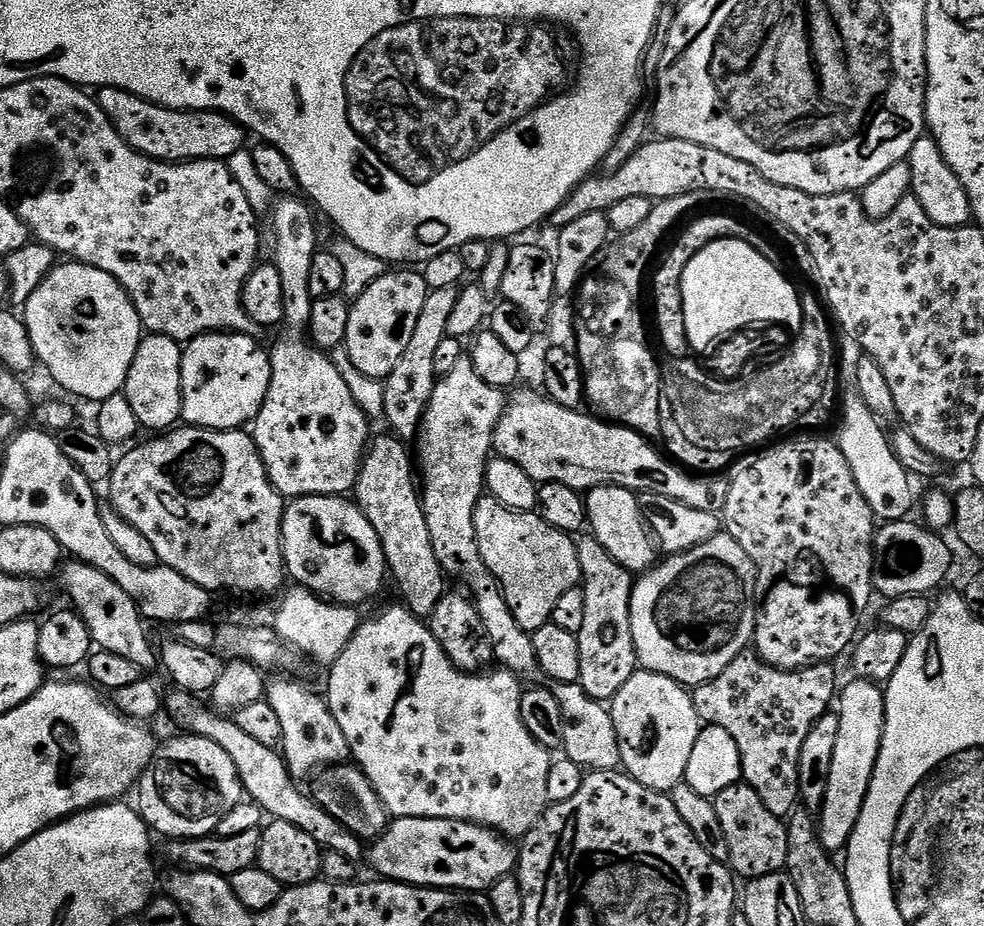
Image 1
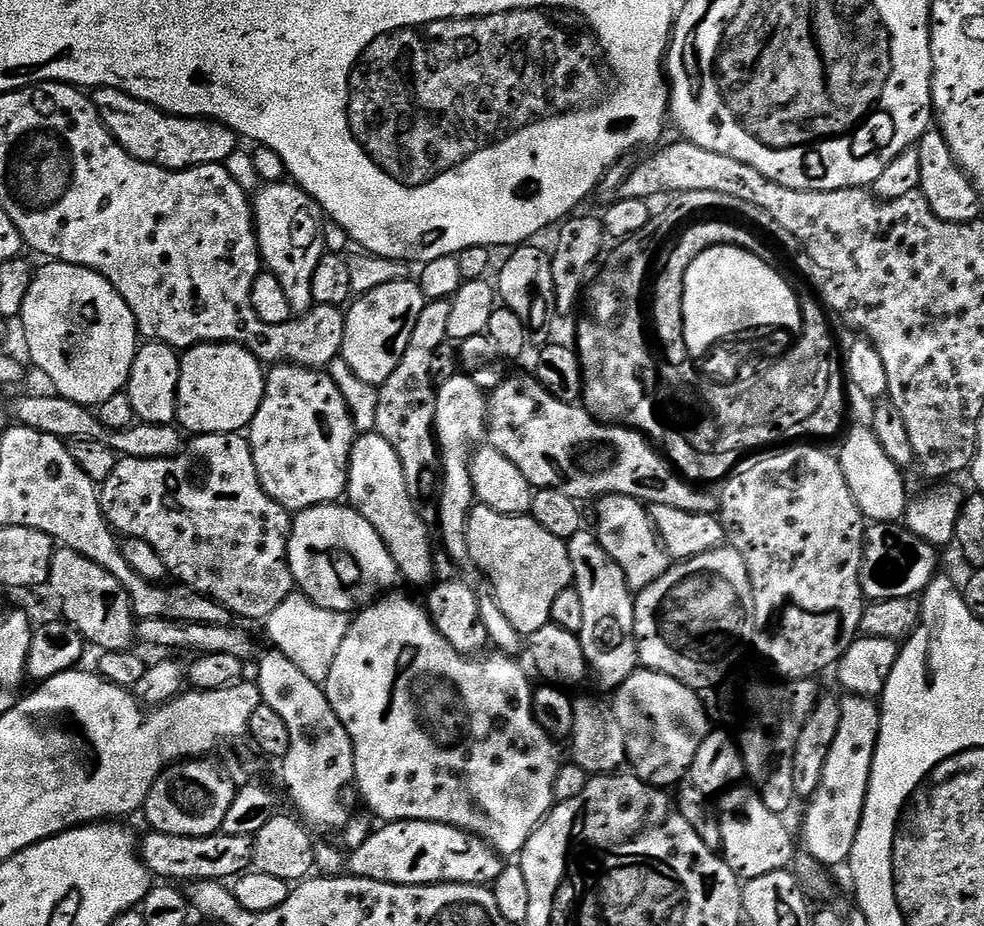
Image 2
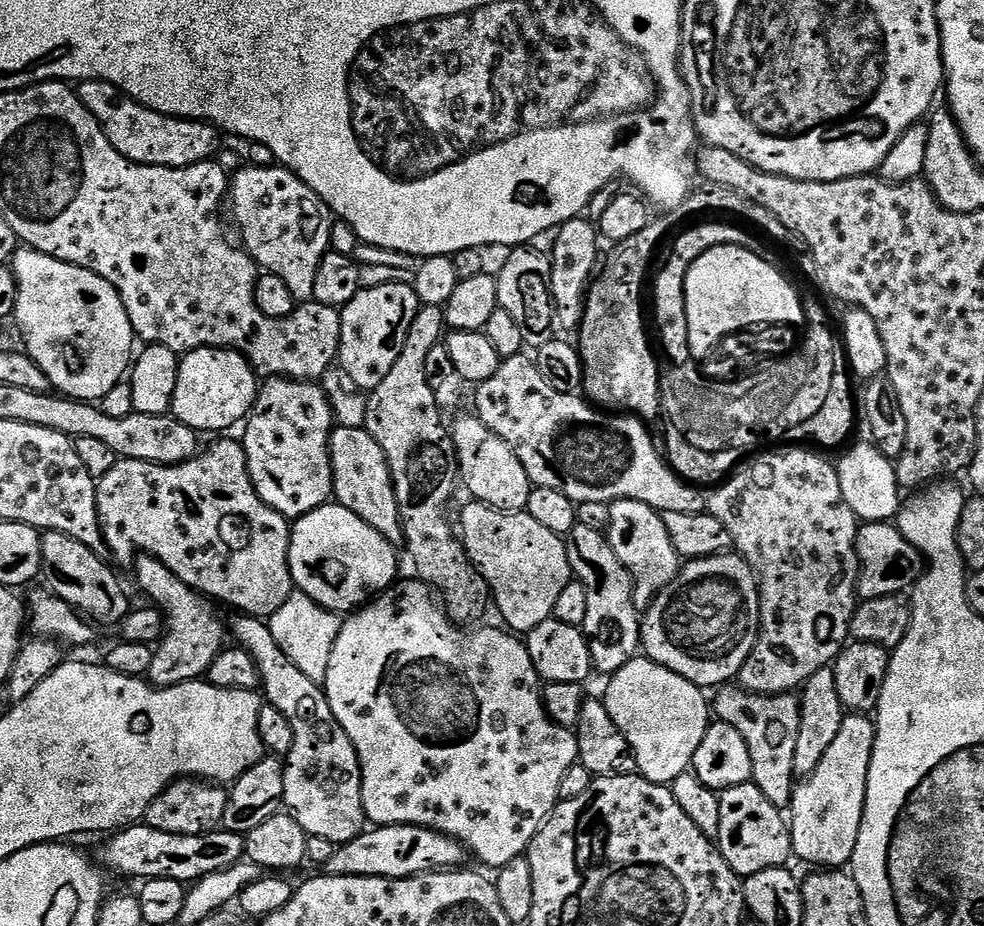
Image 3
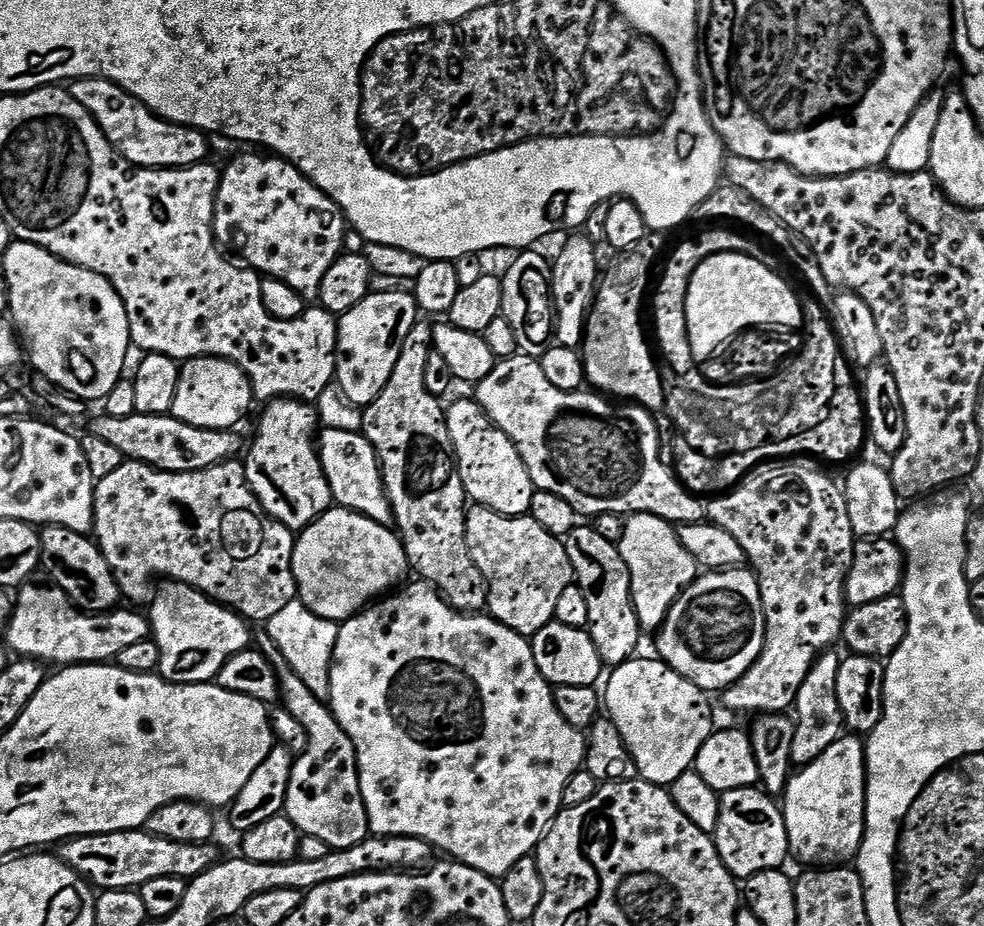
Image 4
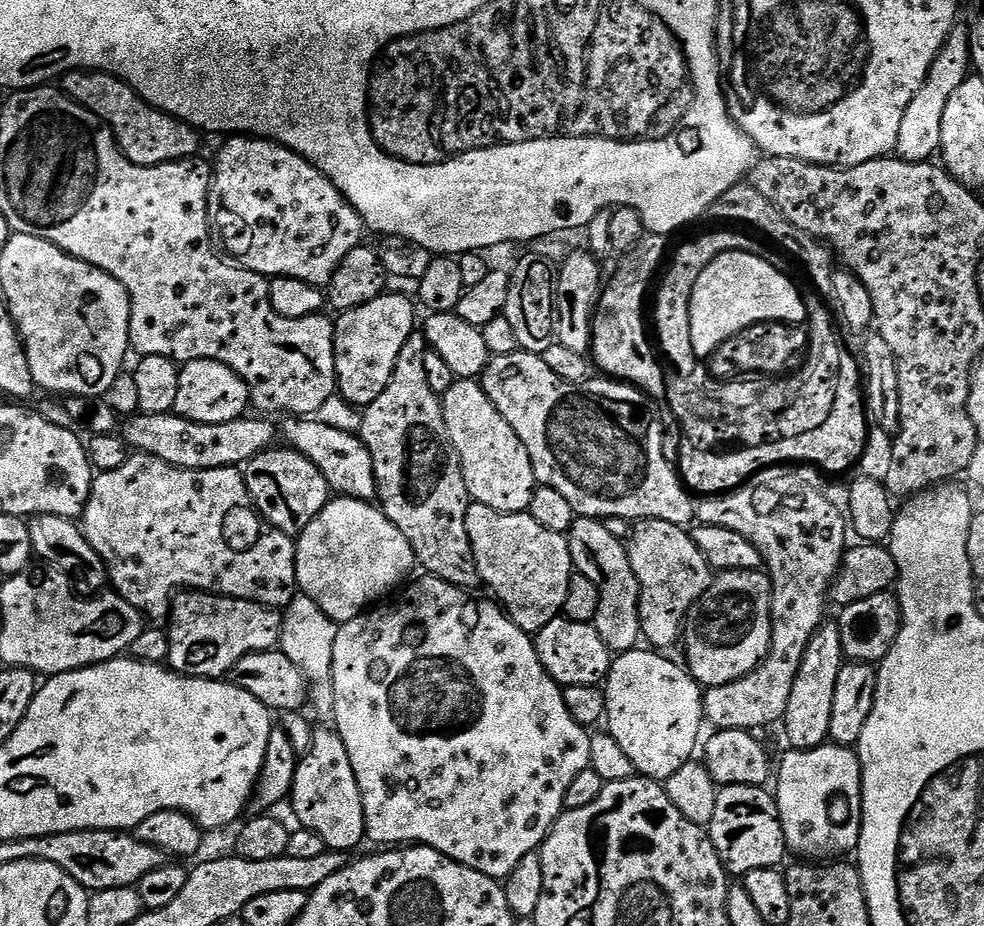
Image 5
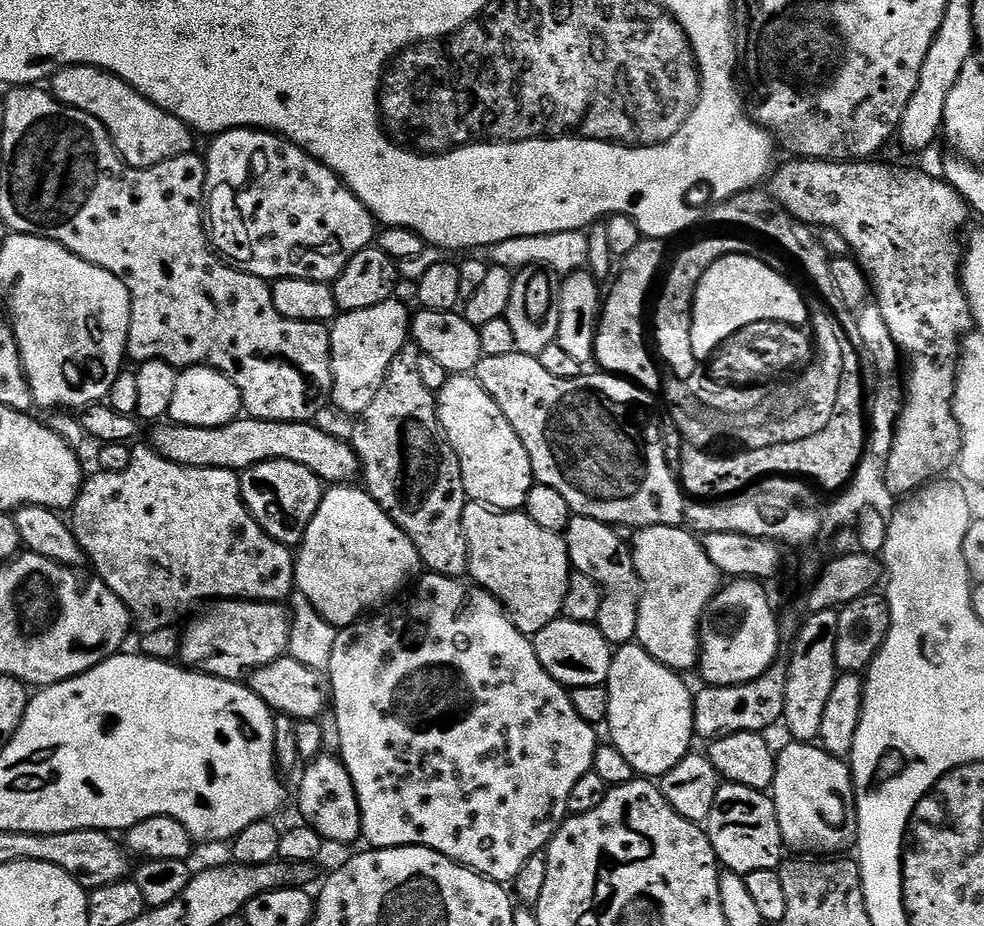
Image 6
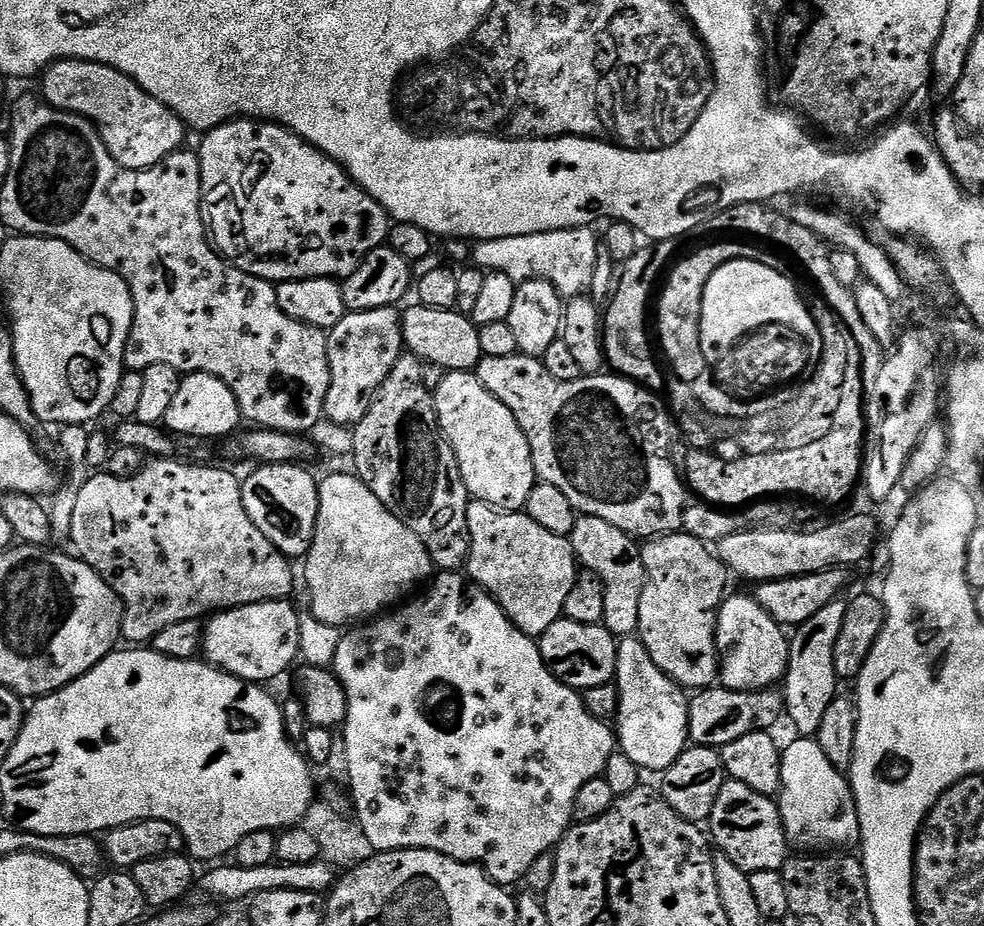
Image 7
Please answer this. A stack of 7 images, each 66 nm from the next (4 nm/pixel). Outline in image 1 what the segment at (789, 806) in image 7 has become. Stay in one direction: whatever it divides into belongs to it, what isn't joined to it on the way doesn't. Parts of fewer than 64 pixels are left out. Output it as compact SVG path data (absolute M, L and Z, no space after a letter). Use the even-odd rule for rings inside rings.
M852 678L838 692L838 742L834 745L834 762L830 766L830 778L826 786L826 798L818 813L818 831L822 846L836 854L847 849L848 840L862 814L862 806L868 797L868 787L878 762L878 754L884 737L885 689L877 681Z

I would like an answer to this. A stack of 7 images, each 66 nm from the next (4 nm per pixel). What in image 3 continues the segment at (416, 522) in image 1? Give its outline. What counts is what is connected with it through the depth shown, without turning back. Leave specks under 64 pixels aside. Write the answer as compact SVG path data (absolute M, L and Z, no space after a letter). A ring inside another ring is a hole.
M337 427L332 434L330 445L332 453L332 495L335 503L341 504L346 510L358 514L382 538L392 545L405 543L404 527L400 521L398 498L394 494L392 471L388 465L386 454L378 442L369 434L367 428Z

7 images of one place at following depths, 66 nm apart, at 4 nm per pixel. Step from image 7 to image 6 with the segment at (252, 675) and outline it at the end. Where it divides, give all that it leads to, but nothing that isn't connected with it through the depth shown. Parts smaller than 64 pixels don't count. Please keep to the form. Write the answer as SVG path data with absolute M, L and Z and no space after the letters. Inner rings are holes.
M216 600L209 612L204 612L188 629L183 629L180 641L179 663L194 672L205 672L223 680L239 681L253 668L261 668L288 652L292 622L290 612L283 603L258 600Z

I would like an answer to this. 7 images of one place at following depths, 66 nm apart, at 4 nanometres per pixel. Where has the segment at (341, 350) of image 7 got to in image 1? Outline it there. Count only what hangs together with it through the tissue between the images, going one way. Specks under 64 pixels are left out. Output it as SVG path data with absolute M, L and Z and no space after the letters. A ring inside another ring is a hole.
M388 270L382 278L378 278L360 296L351 301L346 322L346 338L343 347L350 354L350 362L362 374L381 382L398 366L398 358L406 354L406 346L410 346L410 337L414 335L414 326L418 322L418 314L422 314L422 306L426 306L429 294L428 283L416 270Z

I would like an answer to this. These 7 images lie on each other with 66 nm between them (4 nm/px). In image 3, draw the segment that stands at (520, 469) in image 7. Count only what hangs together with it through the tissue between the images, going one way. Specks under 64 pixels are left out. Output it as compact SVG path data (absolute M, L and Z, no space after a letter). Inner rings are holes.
M475 414L464 416L450 428L450 435L456 447L458 476L468 487L473 501L489 504L499 512L523 512L528 507L528 499L534 487L531 478L526 474L522 462Z

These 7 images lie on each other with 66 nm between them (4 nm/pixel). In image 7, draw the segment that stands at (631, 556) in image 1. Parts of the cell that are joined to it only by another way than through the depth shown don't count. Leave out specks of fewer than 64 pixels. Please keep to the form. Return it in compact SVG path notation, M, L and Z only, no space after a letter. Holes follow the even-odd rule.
M679 531L649 539L640 549L645 581L638 602L638 639L646 646L658 670L665 672L685 690L711 688L718 680L716 609L726 595L724 587L730 581L730 576L713 549L708 547L705 541Z

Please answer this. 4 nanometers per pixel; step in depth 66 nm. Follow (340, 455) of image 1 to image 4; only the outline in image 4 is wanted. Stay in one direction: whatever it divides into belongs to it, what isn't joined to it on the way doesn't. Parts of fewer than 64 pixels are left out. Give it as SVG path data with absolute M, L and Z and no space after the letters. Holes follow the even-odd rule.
M252 150L245 152L248 152L245 156L236 156L228 165L223 165L220 189L216 192L215 235L223 238L229 232L232 236L244 236L243 263L249 269L257 273L264 272L260 274L265 277L286 282L305 301L315 301L320 295L326 270L334 266L346 248L344 211L325 192L318 190L318 186L314 186L314 182L303 176L290 161L281 160L275 154L257 154ZM291 398L267 401L263 408L256 437L249 448L247 445L242 460L244 473L265 512L299 534L334 504L318 451L316 409L311 403Z

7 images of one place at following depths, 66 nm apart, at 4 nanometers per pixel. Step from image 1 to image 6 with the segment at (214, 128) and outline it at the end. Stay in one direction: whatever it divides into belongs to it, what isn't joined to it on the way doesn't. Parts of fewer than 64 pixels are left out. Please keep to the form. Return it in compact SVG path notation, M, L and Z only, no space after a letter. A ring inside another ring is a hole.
M85 64L61 68L51 77L50 91L59 104L77 108L98 118L98 122L102 122L107 130L117 154L132 168L153 168L175 156L193 151L194 133L187 124L138 94L138 90L131 88L112 72L103 72L101 68Z

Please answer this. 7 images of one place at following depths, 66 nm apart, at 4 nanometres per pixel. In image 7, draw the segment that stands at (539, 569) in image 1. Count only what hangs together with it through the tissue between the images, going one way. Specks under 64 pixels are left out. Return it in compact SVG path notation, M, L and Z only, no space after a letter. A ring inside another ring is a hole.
M472 500L468 505L468 563L466 572L475 583L500 603L512 625L519 632L539 638L554 622L564 616L564 602L566 594L573 584L577 583L576 568L578 561L576 553L572 551L569 537L550 534L543 526L538 526L534 518L530 518L527 511L502 512L499 508L491 508L486 502Z

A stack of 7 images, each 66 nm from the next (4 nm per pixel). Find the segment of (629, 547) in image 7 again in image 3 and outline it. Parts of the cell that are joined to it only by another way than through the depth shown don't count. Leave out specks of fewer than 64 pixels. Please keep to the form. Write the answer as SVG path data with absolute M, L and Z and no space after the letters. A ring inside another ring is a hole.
M584 522L566 537L568 557L575 579L586 590L586 618L582 625L584 637L588 640L592 667L597 673L611 674L622 670L626 662L637 659L641 651L641 613L632 597L632 576L618 562L618 554L610 546L607 535Z

